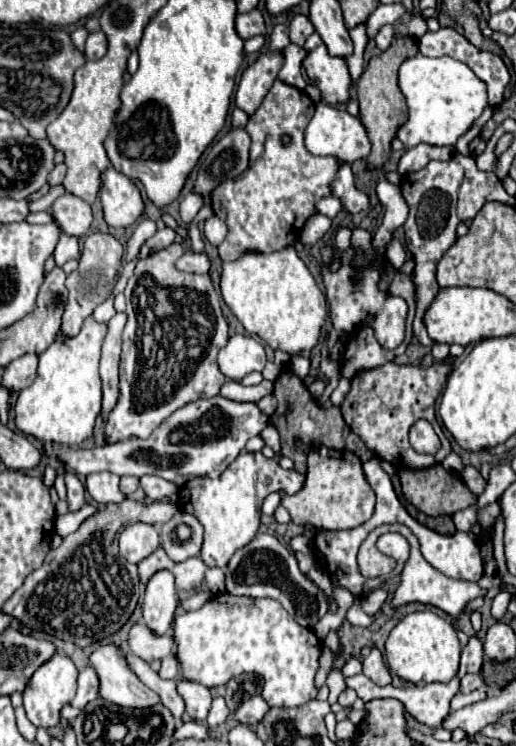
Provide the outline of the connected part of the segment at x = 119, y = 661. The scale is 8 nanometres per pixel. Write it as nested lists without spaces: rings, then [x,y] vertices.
[[[103,645],[91,655],[91,665],[99,675],[99,695],[105,701],[127,709],[147,709],[161,703],[159,695],[131,675],[123,649],[115,645]]]

